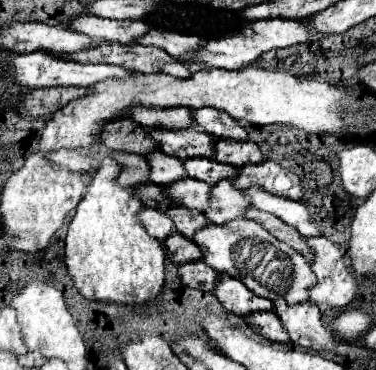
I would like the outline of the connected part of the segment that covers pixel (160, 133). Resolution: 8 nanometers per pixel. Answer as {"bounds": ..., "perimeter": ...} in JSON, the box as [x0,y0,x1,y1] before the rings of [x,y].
{"bounds":[149,128,215,160],"perimeter":[[[159,128],[149,130],[155,146],[165,152],[167,156],[175,156],[179,160],[187,158],[213,158],[215,138],[203,130],[185,128],[185,132],[165,132]]]}

